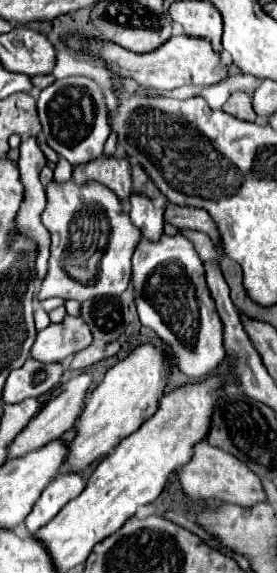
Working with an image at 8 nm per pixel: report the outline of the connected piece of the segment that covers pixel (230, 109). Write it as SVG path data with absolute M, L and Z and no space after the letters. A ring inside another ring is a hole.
M234 92L226 100L226 104L222 106L222 110L228 112L230 116L236 116L240 120L246 120L246 122L254 122L256 120L256 114L254 114L254 108L252 108L252 100L244 92Z

